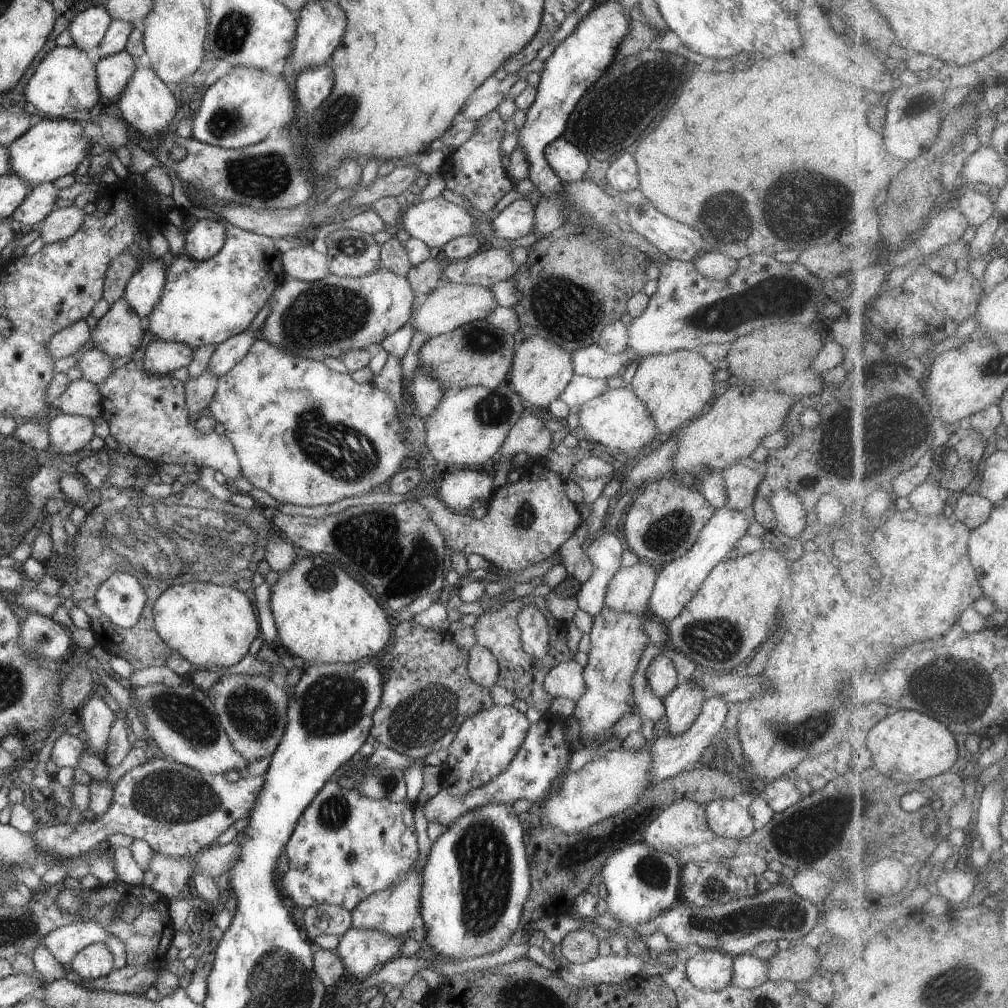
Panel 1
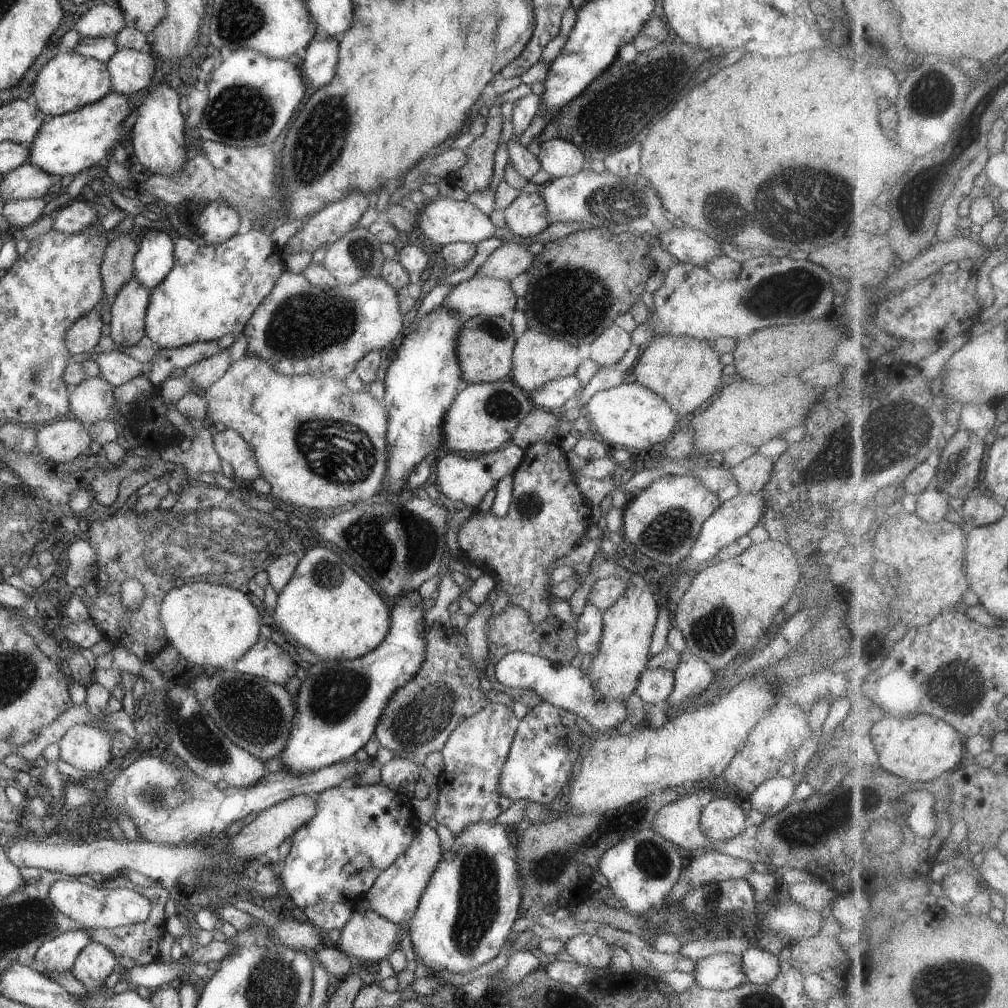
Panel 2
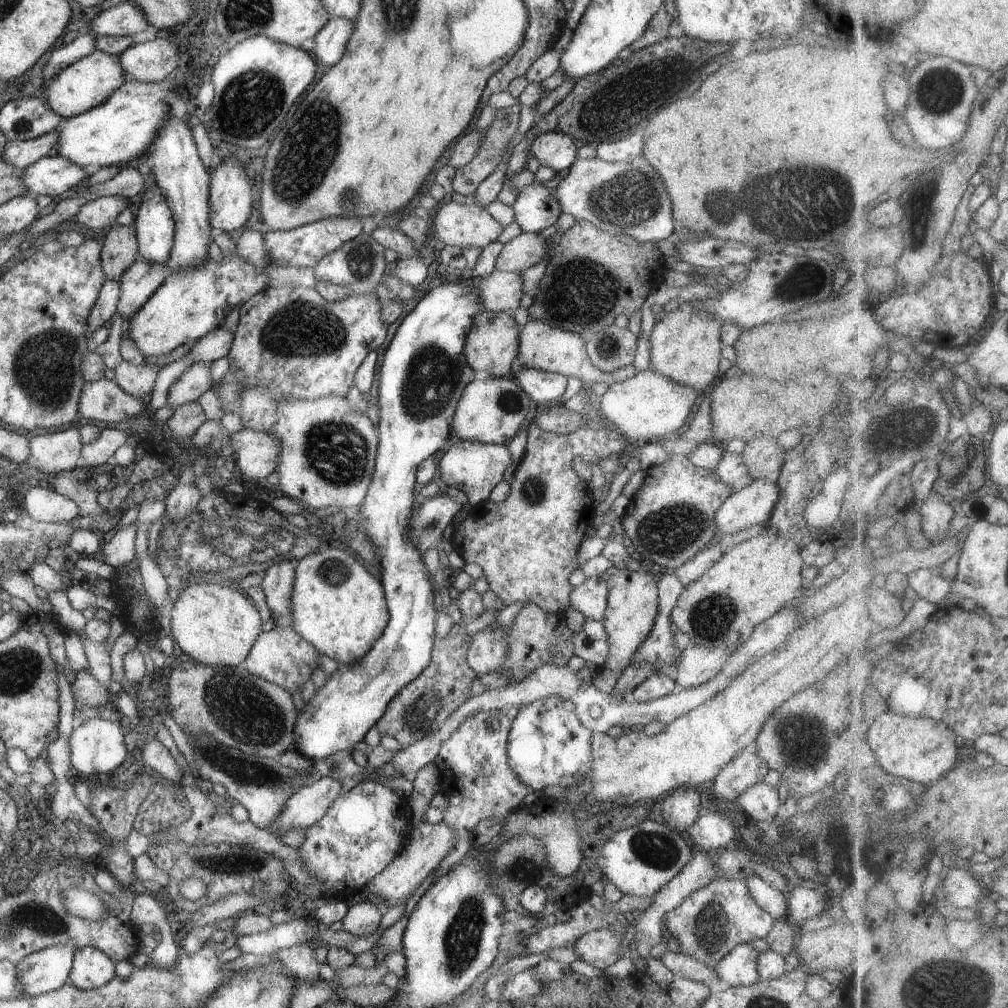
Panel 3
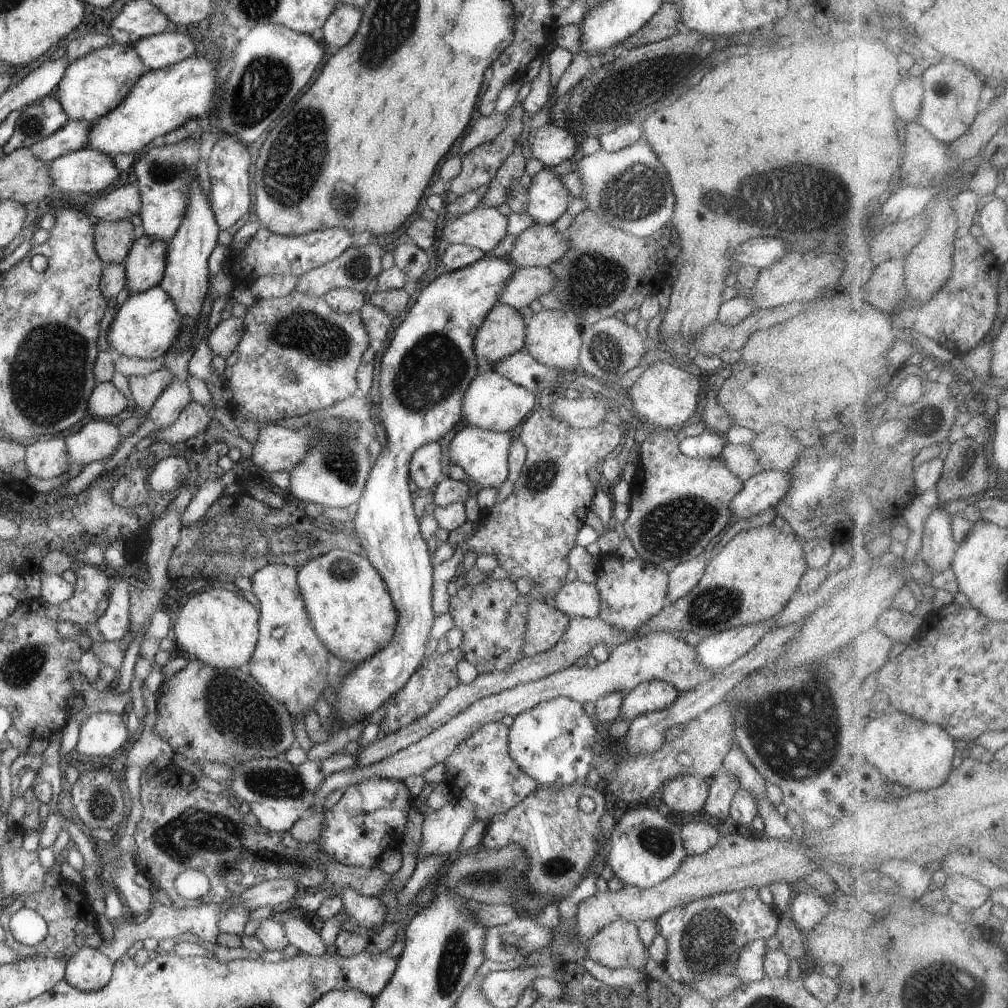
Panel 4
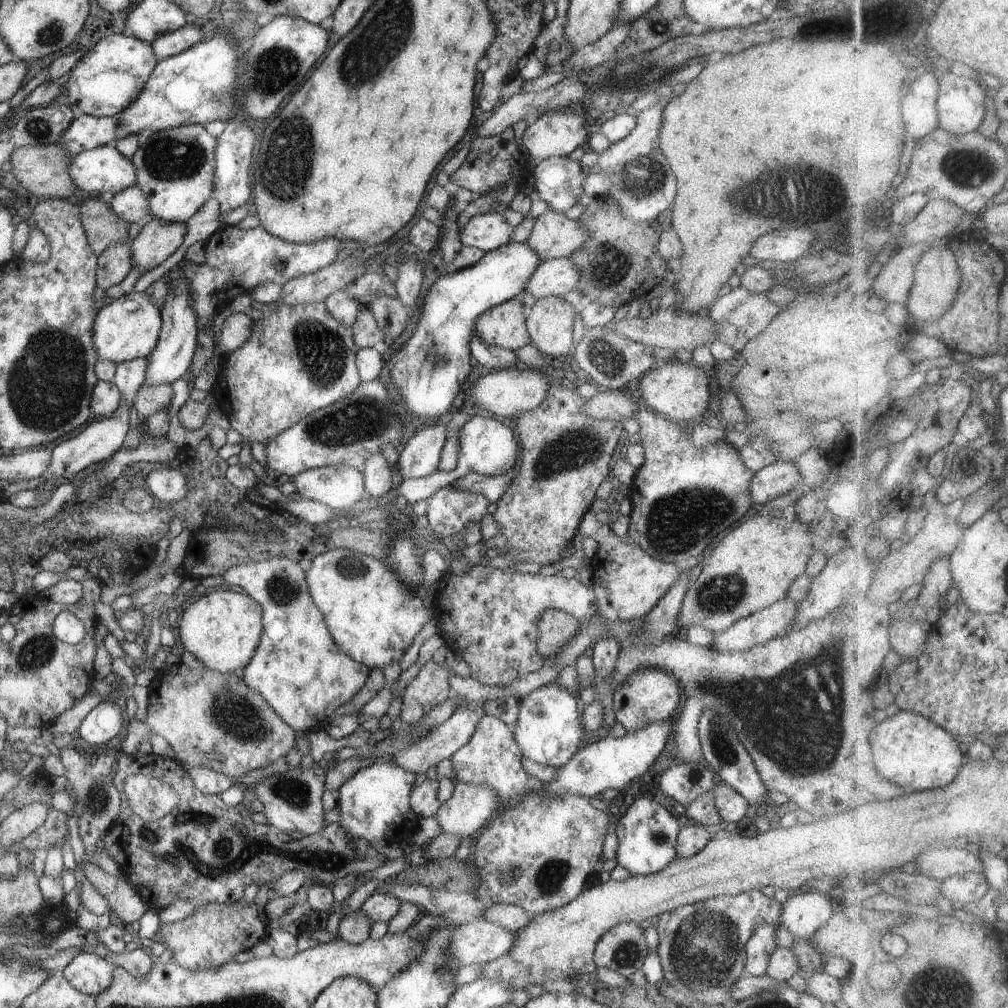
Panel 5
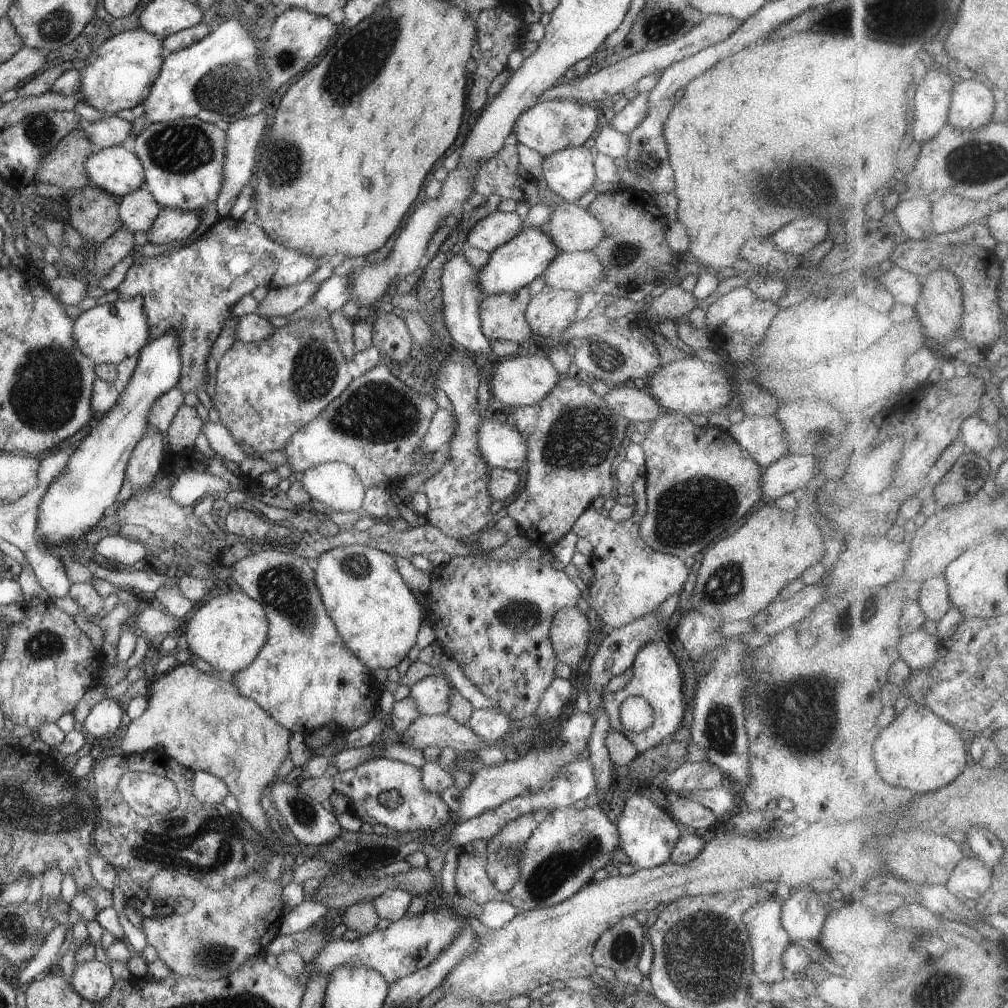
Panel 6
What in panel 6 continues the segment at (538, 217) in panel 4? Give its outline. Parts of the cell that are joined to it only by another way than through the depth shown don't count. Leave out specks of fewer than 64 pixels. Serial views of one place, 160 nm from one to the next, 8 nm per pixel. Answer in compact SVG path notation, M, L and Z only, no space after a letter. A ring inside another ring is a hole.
M584 145L568 147L544 159L540 184L564 201L575 203L597 181L594 157Z

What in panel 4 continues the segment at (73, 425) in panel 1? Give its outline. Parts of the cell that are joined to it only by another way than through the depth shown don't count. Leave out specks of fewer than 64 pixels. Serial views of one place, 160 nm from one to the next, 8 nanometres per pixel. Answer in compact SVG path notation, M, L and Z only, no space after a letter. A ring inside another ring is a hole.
M50 435L27 443L25 462L29 475L40 480L64 475L71 466L65 438Z

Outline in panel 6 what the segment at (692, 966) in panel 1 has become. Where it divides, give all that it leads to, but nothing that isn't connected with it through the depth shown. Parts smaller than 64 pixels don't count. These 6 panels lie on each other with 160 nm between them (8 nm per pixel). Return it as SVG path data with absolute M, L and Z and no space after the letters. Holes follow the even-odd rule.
M770 897L767 901L757 902L748 908L743 914L745 928L748 931L749 944L753 954L753 971L756 981L772 984L786 979L783 965L783 952L786 947L792 944L789 934L781 925L782 899Z

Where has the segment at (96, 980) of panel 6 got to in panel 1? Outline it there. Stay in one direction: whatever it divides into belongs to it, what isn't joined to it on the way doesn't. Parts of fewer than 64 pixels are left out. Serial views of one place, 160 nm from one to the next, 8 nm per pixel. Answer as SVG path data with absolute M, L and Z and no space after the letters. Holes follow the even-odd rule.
M95 943L74 956L70 969L84 980L97 980L110 974L114 969L113 957L105 943Z

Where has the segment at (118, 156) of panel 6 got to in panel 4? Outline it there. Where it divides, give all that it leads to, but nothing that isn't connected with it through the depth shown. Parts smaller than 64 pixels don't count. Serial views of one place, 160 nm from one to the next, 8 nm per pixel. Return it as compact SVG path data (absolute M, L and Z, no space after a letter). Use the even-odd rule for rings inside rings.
M86 148L52 160L48 163L48 176L52 178L53 190L69 197L74 194L96 194L96 192L104 194L117 185L122 173L114 166L114 160L108 154L94 150L94 148Z

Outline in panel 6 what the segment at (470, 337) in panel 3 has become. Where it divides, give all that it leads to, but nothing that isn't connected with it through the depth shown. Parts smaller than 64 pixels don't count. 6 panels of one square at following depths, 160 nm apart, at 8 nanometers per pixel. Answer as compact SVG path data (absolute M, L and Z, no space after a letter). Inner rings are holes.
M530 289L487 296L479 301L480 326L490 341L512 340L519 345L533 344L533 330L525 317Z

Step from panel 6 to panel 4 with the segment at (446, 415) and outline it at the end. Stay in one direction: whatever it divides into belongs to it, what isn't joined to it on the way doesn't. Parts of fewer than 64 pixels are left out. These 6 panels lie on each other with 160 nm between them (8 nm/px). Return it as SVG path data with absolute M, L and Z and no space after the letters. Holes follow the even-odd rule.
M432 442L422 446L412 462L410 462L410 479L419 489L435 488L443 479L442 446L439 442Z

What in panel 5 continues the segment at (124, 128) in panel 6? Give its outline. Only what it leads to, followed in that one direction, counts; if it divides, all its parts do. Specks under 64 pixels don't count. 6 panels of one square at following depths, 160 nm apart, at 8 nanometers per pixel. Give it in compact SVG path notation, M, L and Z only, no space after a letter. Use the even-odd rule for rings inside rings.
M76 115L60 137L60 143L72 156L96 147L112 145L122 135L119 120L115 117L95 117L94 115Z

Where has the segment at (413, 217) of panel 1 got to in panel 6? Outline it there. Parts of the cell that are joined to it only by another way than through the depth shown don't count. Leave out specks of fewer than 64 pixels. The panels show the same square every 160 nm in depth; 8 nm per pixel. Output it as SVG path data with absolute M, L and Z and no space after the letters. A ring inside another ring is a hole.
M496 210L480 219L469 230L468 246L494 252L499 246L512 240L523 227L523 221L515 211L505 213Z

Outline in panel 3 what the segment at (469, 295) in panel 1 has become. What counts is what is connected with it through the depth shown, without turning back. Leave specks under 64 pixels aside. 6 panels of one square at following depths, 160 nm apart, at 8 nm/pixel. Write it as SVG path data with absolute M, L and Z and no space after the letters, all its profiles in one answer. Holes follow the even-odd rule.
M494 270L477 283L479 297L485 310L512 313L520 307L524 294L521 275Z

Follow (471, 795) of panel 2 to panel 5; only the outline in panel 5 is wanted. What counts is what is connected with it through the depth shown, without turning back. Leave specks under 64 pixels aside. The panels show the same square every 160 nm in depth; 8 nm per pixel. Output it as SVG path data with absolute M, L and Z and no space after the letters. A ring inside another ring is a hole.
M484 714L475 726L470 740L454 751L451 761L454 767L455 778L458 783L484 783L493 788L501 800L501 804L510 805L526 792L534 792L543 785L540 779L524 771L520 759L522 749L516 742L512 727L493 715Z

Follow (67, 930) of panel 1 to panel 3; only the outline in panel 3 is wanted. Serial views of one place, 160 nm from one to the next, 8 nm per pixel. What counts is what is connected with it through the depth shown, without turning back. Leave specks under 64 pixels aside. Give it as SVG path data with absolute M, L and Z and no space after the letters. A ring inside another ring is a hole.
M50 946L26 956L16 964L24 996L32 997L58 990L67 983L78 948Z

